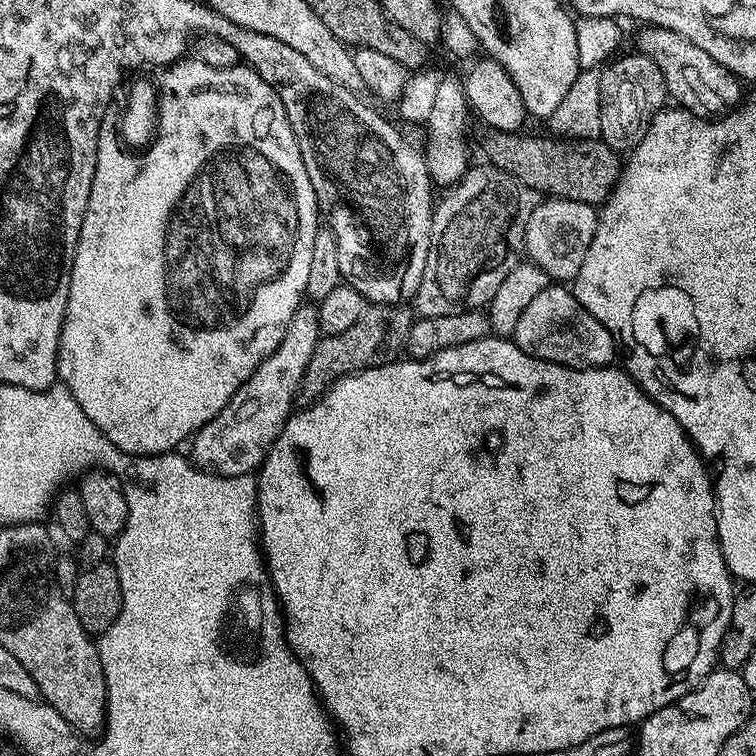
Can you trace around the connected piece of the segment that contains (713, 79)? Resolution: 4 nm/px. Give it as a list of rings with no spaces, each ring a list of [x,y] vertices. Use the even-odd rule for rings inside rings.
[[[644,26],[641,29],[640,37],[636,40],[637,46],[640,47],[637,48],[639,55],[649,56],[654,66],[662,70],[668,95],[679,107],[696,116],[719,118],[741,103],[741,81],[733,72],[726,70],[726,66],[714,62],[714,58],[710,58],[706,50],[694,46],[690,38],[682,38],[682,34],[674,34],[674,30],[655,26]]]

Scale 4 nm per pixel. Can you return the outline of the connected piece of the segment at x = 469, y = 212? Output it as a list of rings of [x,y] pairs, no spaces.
[[[481,162],[477,168],[476,165],[469,167],[465,176],[443,195],[432,209],[432,233],[426,270],[422,270],[422,282],[414,297],[415,311],[420,316],[462,314],[487,306],[494,294],[498,294],[498,286],[502,286],[506,274],[510,274],[510,270],[521,263],[526,222],[530,222],[530,214],[542,199],[541,193],[487,162]]]

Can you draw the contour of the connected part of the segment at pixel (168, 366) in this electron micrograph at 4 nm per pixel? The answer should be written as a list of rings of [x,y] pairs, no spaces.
[[[181,58],[176,63],[167,65],[161,71],[164,73],[160,76],[158,91],[164,95],[164,132],[160,132],[160,144],[156,144],[156,148],[152,148],[152,156],[144,156],[144,160],[128,160],[128,156],[120,156],[120,152],[116,152],[116,144],[112,144],[112,128],[100,128],[96,165],[94,166],[94,182],[90,186],[90,198],[86,206],[86,214],[82,218],[80,237],[76,243],[72,277],[70,278],[70,294],[66,302],[66,314],[62,322],[60,345],[56,355],[59,383],[68,388],[74,402],[78,402],[78,406],[82,406],[82,414],[86,414],[86,418],[90,418],[90,422],[94,422],[94,426],[98,426],[98,430],[102,430],[102,434],[106,438],[110,438],[110,442],[114,442],[114,446],[118,446],[120,452],[129,452],[132,456],[157,456],[163,452],[179,449],[181,447],[179,444],[184,439],[185,443],[189,438],[195,436],[201,426],[213,420],[232,401],[236,391],[252,377],[256,367],[280,345],[290,326],[290,318],[294,318],[294,314],[302,307],[302,301],[305,299],[306,278],[310,275],[310,250],[314,249],[314,240],[318,229],[318,209],[314,186],[310,186],[310,174],[306,174],[306,166],[302,162],[302,154],[298,150],[298,142],[294,138],[294,130],[290,126],[290,118],[286,118],[282,98],[278,98],[275,90],[253,68],[247,66],[215,68],[207,65],[200,58],[188,59]]]

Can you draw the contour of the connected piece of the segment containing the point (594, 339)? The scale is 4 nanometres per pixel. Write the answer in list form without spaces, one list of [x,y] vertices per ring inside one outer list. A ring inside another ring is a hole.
[[[549,286],[542,290],[542,294],[537,294],[530,306],[522,310],[522,318],[518,318],[518,326],[511,339],[515,340],[517,346],[526,354],[555,364],[565,364],[568,368],[603,368],[611,365],[615,361],[612,359],[615,356],[617,359],[618,356],[618,345],[610,330],[606,330],[606,326],[602,326],[602,322],[598,322],[598,318],[594,318],[594,314],[590,314],[590,310],[586,310],[586,306],[578,302],[576,295],[564,286]]]

